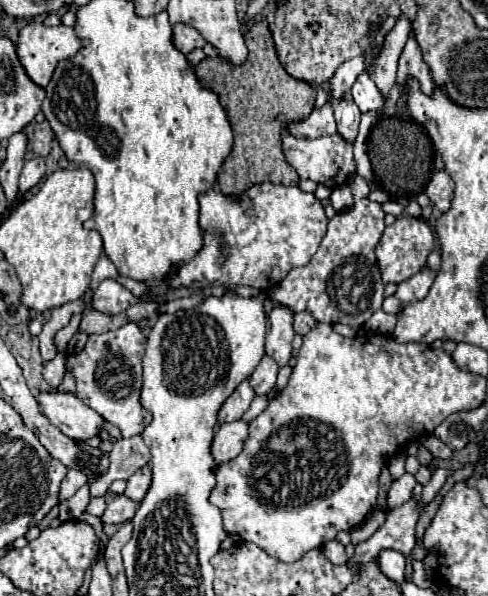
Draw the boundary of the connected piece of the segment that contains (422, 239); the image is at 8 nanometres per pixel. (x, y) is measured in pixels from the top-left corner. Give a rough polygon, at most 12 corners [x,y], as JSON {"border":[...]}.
{"border":[[397,217],[375,249],[383,283],[425,265],[433,231]]}

